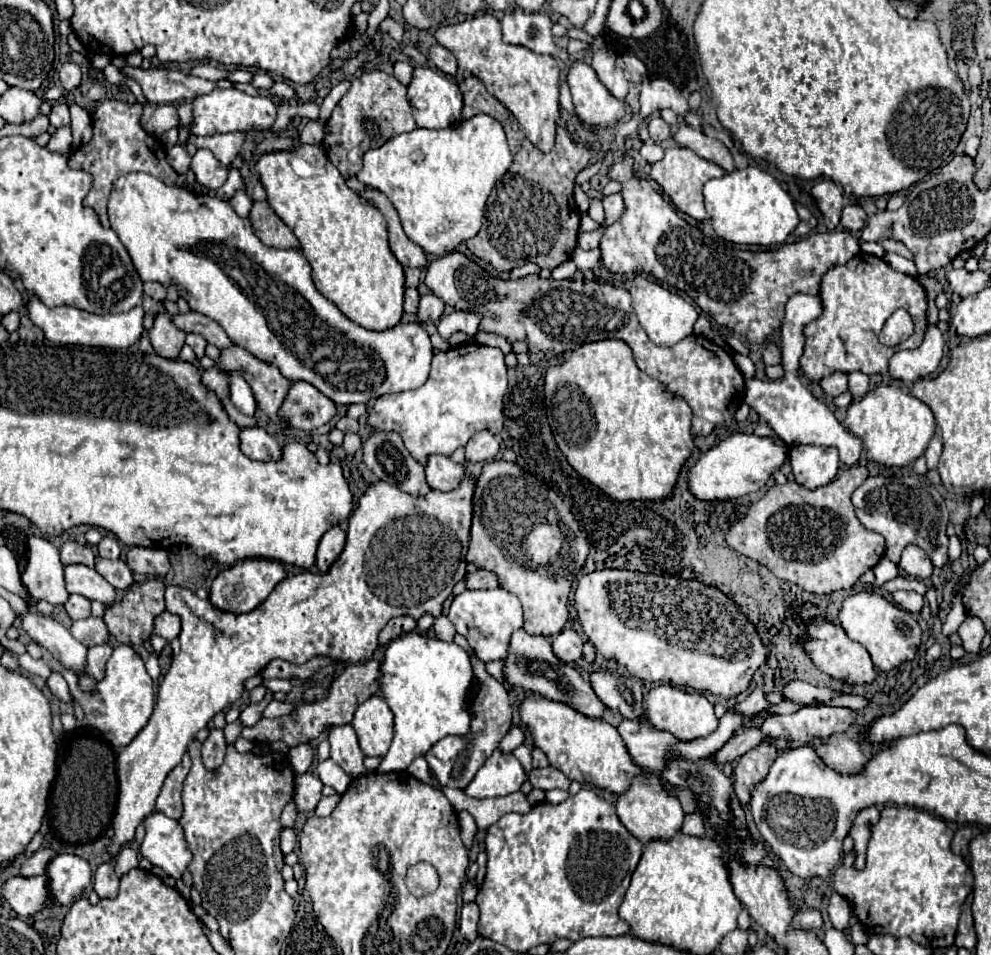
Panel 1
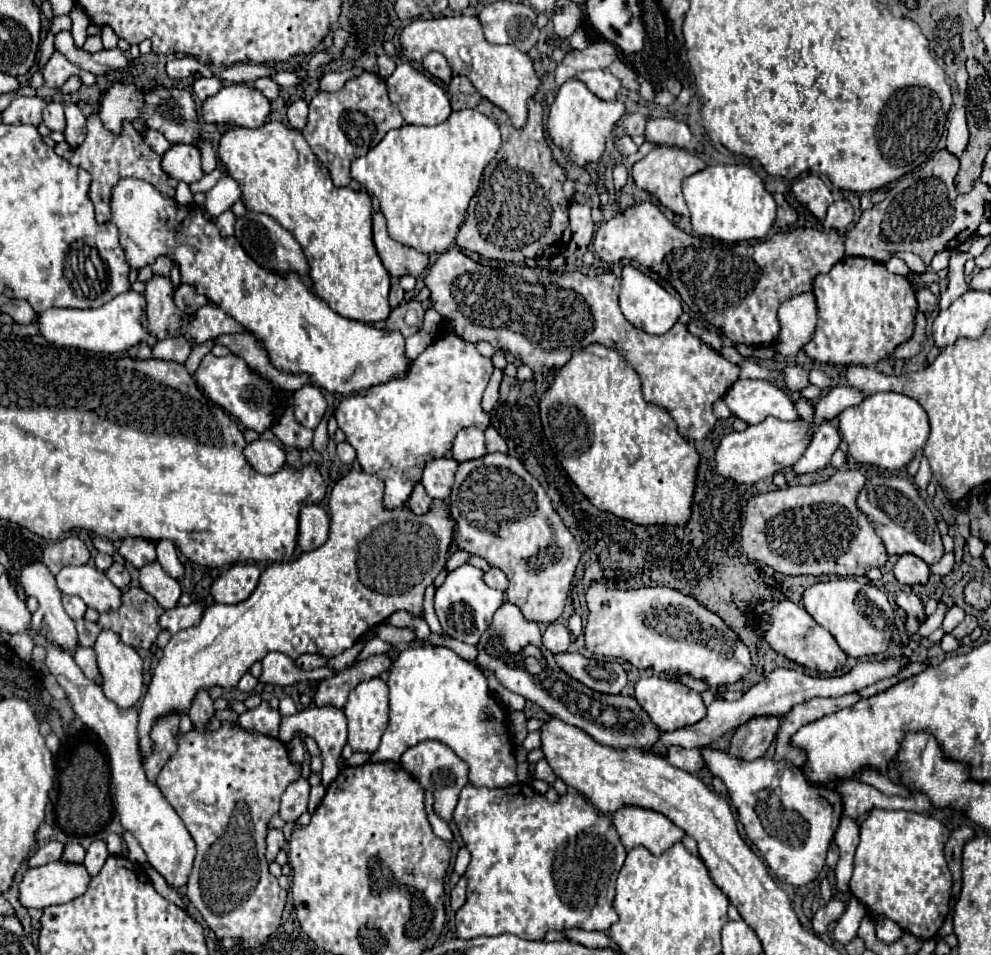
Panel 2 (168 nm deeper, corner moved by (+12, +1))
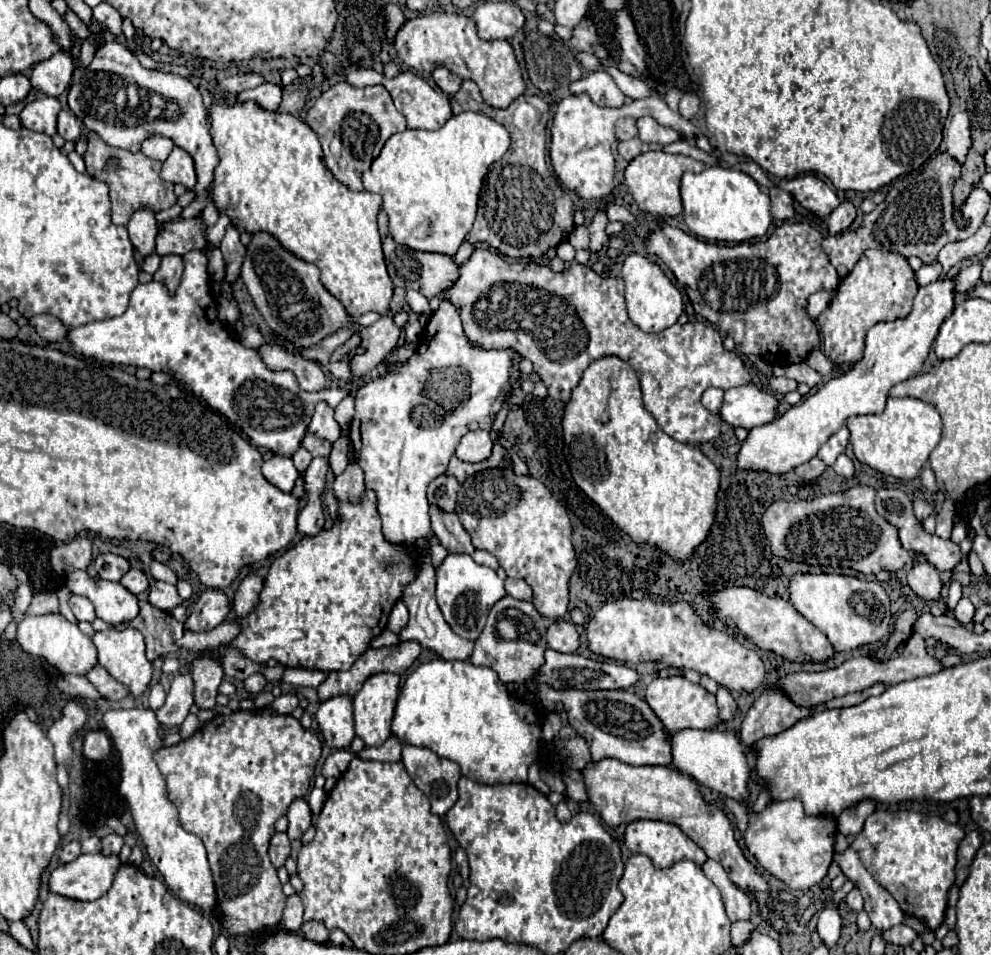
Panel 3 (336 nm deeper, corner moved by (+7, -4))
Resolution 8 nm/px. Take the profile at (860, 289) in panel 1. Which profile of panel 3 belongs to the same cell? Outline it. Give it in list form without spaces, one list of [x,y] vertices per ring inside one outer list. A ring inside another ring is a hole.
[[[866,250],[854,270],[844,276],[834,290],[832,302],[818,316],[816,326],[822,340],[822,352],[832,362],[856,364],[864,356],[864,342],[868,330],[878,322],[894,322],[912,312],[912,302],[918,290],[912,268],[900,254],[882,250]]]

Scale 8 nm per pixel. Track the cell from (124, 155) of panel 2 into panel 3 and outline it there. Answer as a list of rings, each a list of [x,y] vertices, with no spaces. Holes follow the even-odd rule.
[[[96,132],[88,134],[88,150],[84,154],[84,162],[86,162],[86,172],[92,178],[102,180],[110,188],[112,222],[116,226],[124,226],[130,220],[132,212],[138,210],[140,206],[152,206],[152,210],[160,212],[174,206],[178,200],[174,194],[174,184],[164,182],[160,178],[160,170],[162,170],[160,160],[152,160],[142,152],[132,154],[120,148],[112,148]]]

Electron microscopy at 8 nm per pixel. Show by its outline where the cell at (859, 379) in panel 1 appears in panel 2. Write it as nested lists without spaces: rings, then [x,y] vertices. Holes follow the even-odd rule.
[[[811,369],[811,371],[809,371],[809,381],[811,381],[813,385],[817,385],[819,389],[827,389],[829,383],[831,383],[831,379],[829,379],[821,369]]]

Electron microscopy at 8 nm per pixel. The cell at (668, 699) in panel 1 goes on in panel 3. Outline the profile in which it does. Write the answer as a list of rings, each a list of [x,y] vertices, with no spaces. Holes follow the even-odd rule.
[[[668,676],[668,678],[654,678],[646,688],[646,702],[654,710],[654,714],[662,720],[670,734],[676,734],[686,728],[708,730],[714,728],[718,722],[716,712],[716,698],[706,688],[692,684],[682,676]]]

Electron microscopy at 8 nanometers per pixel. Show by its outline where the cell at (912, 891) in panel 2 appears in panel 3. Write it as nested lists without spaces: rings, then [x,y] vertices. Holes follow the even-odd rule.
[[[876,810],[866,818],[862,832],[852,842],[852,850],[872,872],[878,884],[888,890],[902,912],[922,920],[930,930],[944,922],[948,890],[954,884],[956,848],[964,830],[938,816],[914,810]]]

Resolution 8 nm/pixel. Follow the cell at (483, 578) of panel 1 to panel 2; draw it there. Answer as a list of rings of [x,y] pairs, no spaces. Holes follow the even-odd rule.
[[[489,569],[485,573],[485,583],[493,589],[499,589],[499,591],[507,591],[507,575],[501,571],[501,569]]]

